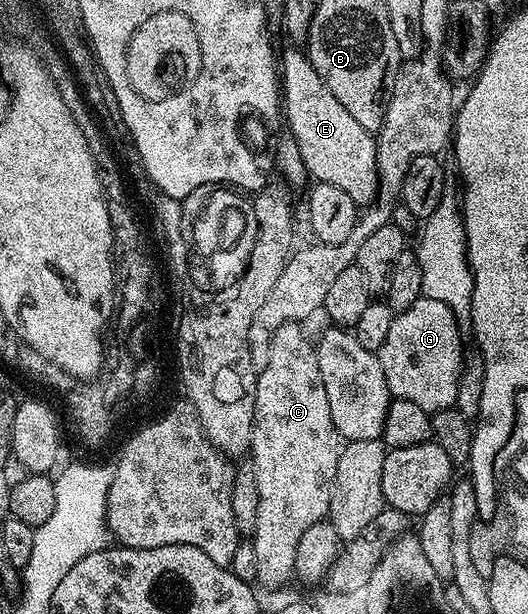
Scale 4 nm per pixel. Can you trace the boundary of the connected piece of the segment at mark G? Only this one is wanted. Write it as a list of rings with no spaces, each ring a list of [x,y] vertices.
[[[421,298],[410,309],[393,314],[390,333],[379,349],[382,373],[395,398],[414,401],[429,413],[455,407],[460,381],[465,374],[462,329],[442,301]]]

